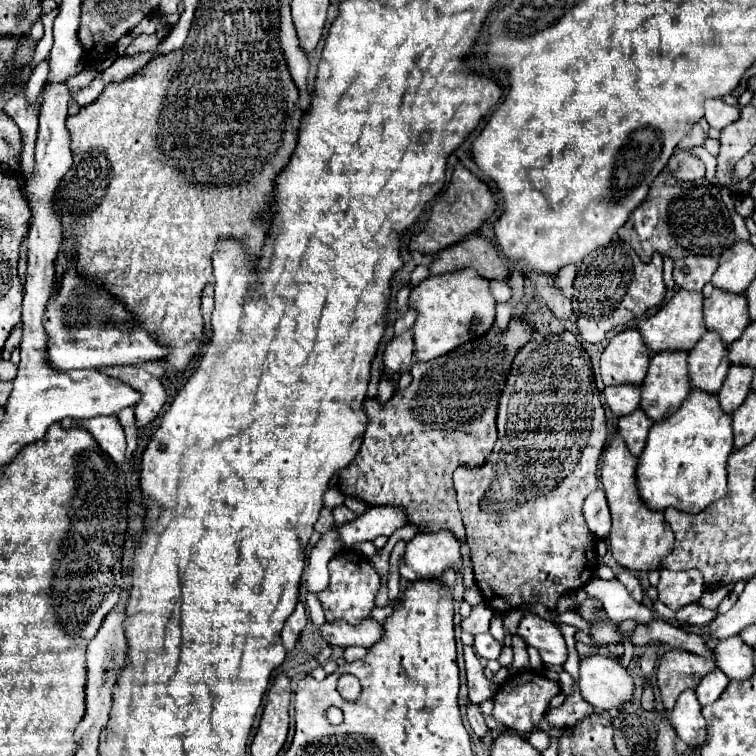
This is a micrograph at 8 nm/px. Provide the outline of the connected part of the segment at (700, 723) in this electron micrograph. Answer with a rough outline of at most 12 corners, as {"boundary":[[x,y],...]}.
{"boundary":[[684,690],[668,714],[678,740],[700,746],[706,720],[694,690]]}

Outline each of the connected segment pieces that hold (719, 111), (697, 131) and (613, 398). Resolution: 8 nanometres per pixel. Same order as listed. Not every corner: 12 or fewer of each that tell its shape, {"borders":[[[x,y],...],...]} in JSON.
{"borders":[[[706,100],[708,124],[722,130],[740,116],[740,108]],[[696,124],[690,134],[680,142],[678,148],[704,146],[706,134]],[[618,384],[604,390],[616,416],[640,406],[640,384]]]}

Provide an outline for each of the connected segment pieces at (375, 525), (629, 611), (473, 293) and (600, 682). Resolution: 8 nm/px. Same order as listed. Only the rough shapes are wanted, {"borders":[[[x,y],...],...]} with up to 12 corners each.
{"borders":[[[368,508],[338,526],[344,548],[406,524],[400,508]],[[618,580],[584,586],[602,600],[612,624],[650,624],[654,610],[632,600]],[[474,268],[410,292],[414,358],[438,358],[494,326]],[[580,658],[578,686],[594,708],[632,700],[634,680],[616,658]]]}

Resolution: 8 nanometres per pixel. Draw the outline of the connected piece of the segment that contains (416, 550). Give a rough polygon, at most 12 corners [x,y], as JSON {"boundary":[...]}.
{"boundary":[[416,534],[400,562],[404,580],[462,570],[462,540]]}

